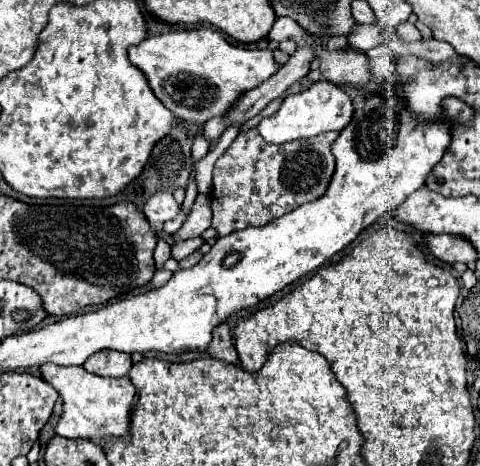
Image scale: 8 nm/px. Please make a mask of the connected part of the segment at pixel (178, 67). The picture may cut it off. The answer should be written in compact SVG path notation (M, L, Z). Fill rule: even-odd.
M212 27L184 29L162 35L150 35L140 45L128 49L130 61L144 71L154 95L182 121L196 127L192 143L192 165L208 153L204 125L228 111L228 107L244 93L268 81L280 71L272 51L242 49L228 43L220 31Z

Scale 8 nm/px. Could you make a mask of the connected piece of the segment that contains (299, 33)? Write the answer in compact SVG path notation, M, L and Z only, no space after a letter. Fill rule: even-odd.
M278 17L276 23L274 23L274 27L272 27L272 31L268 33L268 37L274 39L274 41L284 41L284 39L292 37L296 43L300 39L304 39L306 35L308 33L302 27L298 27L298 23L294 19L288 19L288 17Z

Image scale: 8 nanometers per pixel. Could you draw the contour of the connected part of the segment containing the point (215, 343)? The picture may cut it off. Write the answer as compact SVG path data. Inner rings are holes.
M220 323L214 329L214 337L212 337L212 343L208 347L208 353L216 359L224 359L228 363L238 363L238 353L234 349L232 333L230 333L228 323Z

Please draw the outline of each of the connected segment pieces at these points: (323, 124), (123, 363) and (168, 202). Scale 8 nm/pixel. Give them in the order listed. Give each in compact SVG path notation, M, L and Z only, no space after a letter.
M322 79L322 81L316 81L310 89L286 97L274 115L260 119L256 129L264 137L266 143L282 145L282 143L296 141L296 139L316 137L326 131L342 131L342 127L346 127L348 121L352 119L352 111L354 111L354 105L348 99L348 95L336 89L334 83Z
M112 349L98 351L98 353L90 355L90 359L84 363L86 371L102 375L102 377L124 377L130 367L132 367L130 355L112 351Z
M156 191L152 197L148 197L146 205L144 205L144 213L146 219L150 221L154 231L160 231L162 223L174 219L180 211L180 205L174 201L170 191Z

